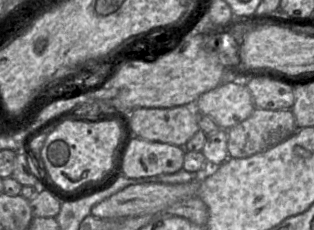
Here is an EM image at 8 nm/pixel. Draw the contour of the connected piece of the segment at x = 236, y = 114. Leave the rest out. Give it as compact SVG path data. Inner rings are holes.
M234 82L221 83L195 101L195 111L211 117L224 130L247 119L254 109L253 98L247 86Z

